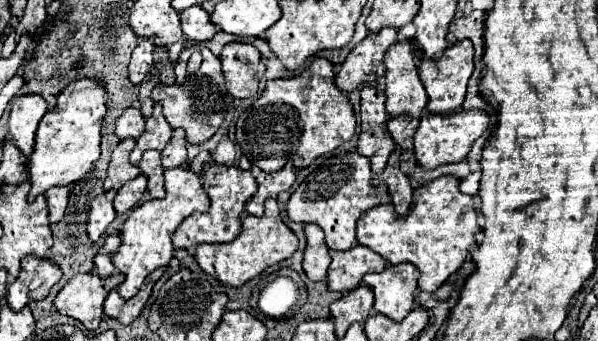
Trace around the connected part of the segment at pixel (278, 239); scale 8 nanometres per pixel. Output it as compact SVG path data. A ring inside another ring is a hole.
M275 199L265 201L265 213L263 217L253 217L247 215L241 221L241 233L235 241L231 243L213 243L213 245L199 245L195 251L195 261L199 263L199 267L215 277L221 285L227 287L241 287L243 283L247 283L249 279L257 277L261 271L265 271L267 267L289 259L295 249L297 249L297 237L295 233L281 221L279 215L279 207Z

